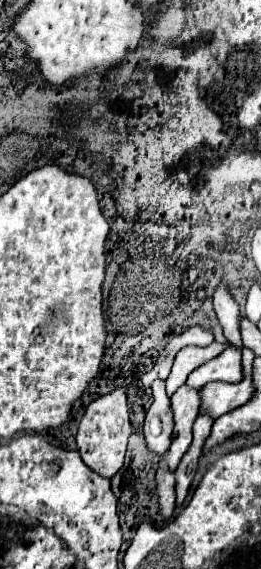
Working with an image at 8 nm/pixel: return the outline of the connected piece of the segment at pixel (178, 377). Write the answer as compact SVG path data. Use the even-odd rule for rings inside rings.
M212 342L210 346L204 346L204 348L200 348L200 346L186 346L186 348L182 348L176 354L172 372L170 372L168 380L166 380L166 392L172 396L186 382L186 378L190 376L190 372L194 368L198 368L204 362L216 358L226 348L228 348L228 344L218 344L218 342Z

